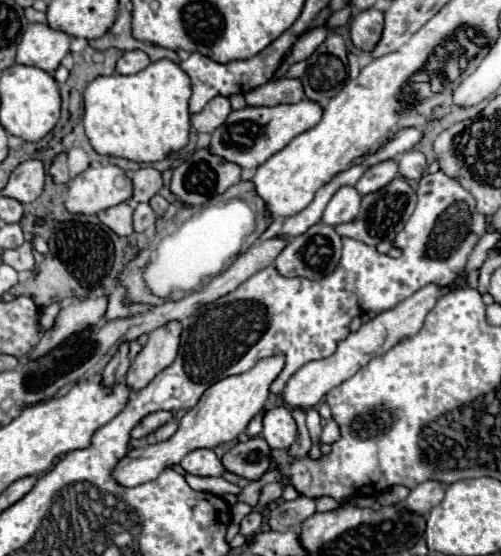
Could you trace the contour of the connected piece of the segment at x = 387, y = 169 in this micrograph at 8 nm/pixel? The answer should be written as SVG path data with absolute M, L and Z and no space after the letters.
M384 160L384 162L378 162L374 166L370 166L362 178L356 182L356 190L360 194L370 194L370 192L376 192L380 188L384 188L394 176L398 174L398 164L394 160Z

